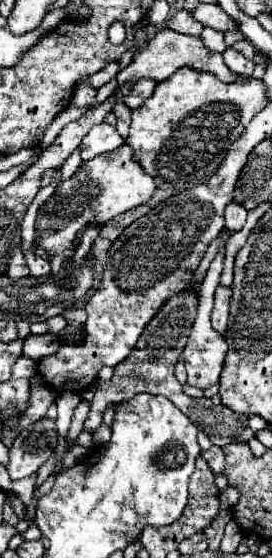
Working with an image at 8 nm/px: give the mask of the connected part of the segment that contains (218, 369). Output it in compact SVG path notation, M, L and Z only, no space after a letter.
M220 249L220 253L214 257L214 261L210 263L210 269L202 281L200 287L200 303L198 303L198 315L196 321L192 325L192 331L188 335L188 343L184 347L184 365L188 371L188 385L192 387L200 387L200 389L208 389L212 385L216 385L220 381L222 375L222 367L224 367L224 357L228 353L228 343L224 339L222 333L218 333L212 323L210 323L210 313L212 313L212 301L214 301L214 291L220 283L220 273L222 273L222 261L224 261L224 249Z

